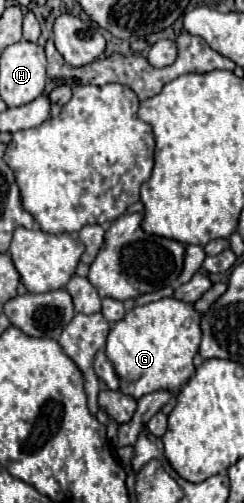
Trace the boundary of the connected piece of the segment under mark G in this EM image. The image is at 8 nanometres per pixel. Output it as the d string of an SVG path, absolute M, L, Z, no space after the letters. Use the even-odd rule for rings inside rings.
M161 298L143 306L131 308L107 336L107 358L113 362L121 392L139 400L145 394L169 388L177 390L195 374L193 358L199 352L203 330L199 328L201 314L193 304L175 298Z

